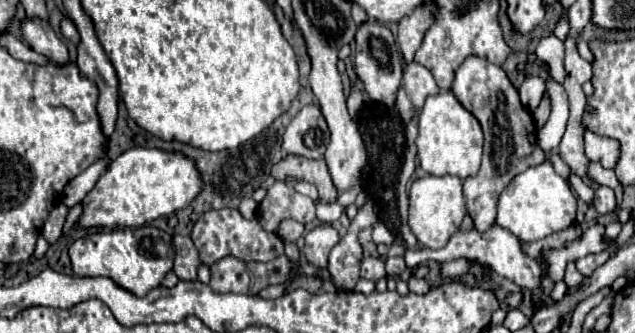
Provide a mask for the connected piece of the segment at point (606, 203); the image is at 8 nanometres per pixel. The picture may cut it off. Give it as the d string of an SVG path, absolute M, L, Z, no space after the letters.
M596 187L596 191L594 191L594 207L596 207L596 211L600 215L616 211L614 191L610 187Z

